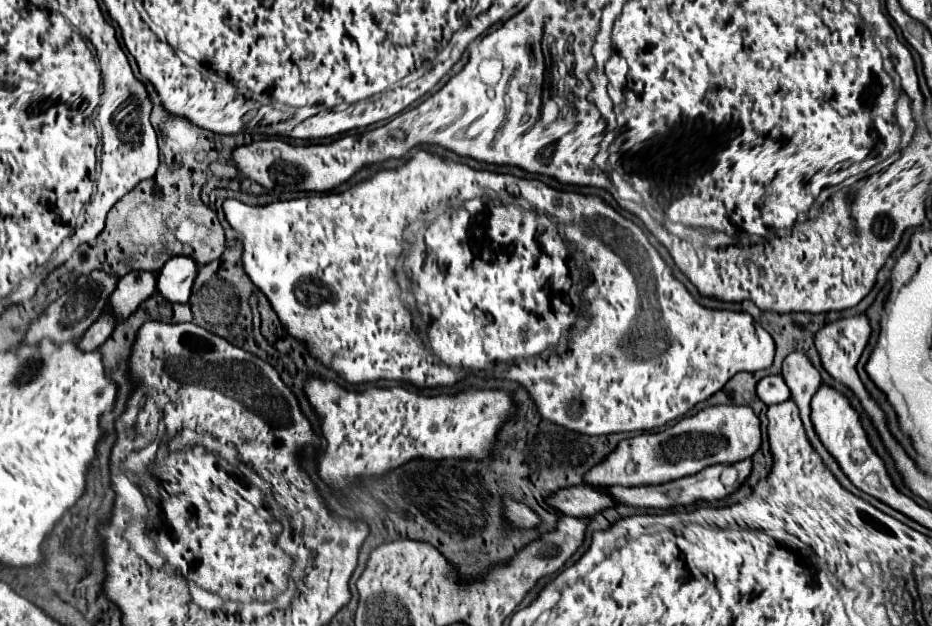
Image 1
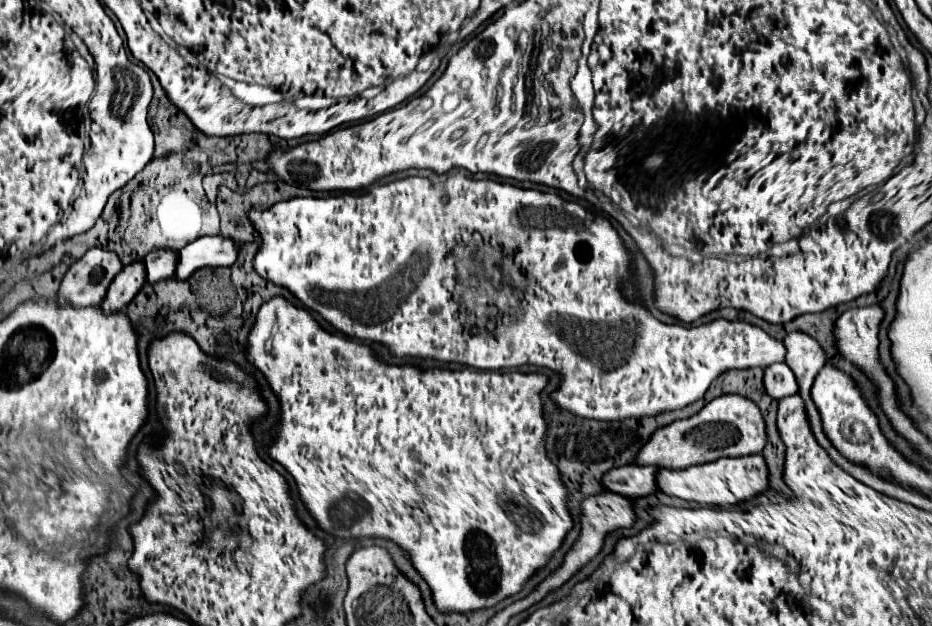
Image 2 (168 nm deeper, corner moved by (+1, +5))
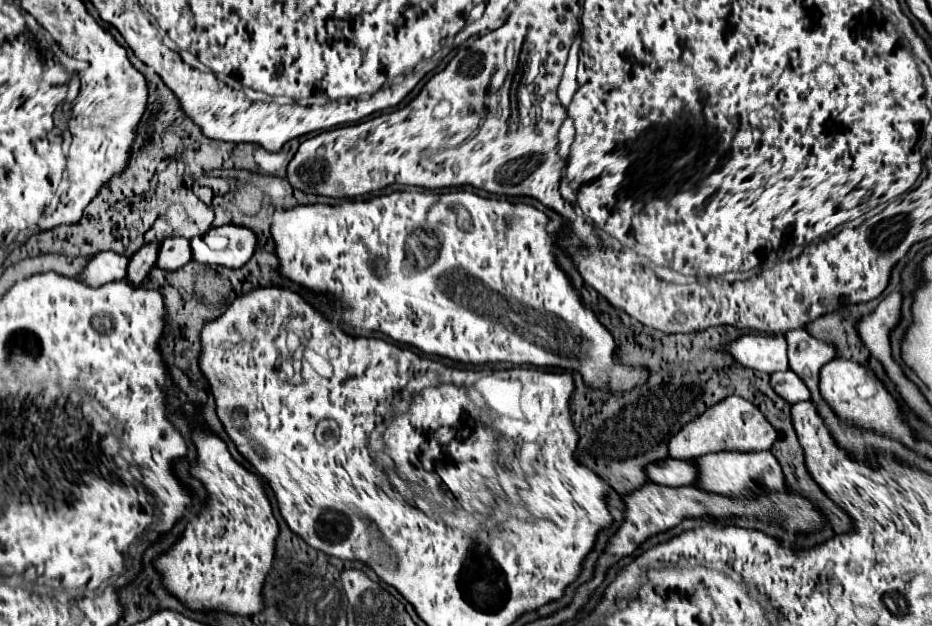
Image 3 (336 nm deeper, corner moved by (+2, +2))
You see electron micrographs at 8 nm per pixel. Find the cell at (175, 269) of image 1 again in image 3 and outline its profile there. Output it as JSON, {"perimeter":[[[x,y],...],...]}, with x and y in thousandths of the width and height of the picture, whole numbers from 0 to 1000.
{"perimeter":[[[238,359],[227,363],[217,379],[208,379],[204,388],[208,417],[258,430],[273,407],[277,379],[266,363]]]}

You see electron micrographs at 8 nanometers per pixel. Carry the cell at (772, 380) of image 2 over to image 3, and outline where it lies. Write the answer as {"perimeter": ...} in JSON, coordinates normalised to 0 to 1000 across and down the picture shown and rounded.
{"perimeter":[[[852,593],[828,596],[828,599],[826,599],[826,609],[828,609],[830,625],[835,625],[835,631],[839,631],[839,637],[843,637],[843,641],[850,644],[850,647],[869,637],[867,618],[863,615],[863,609],[861,609]]]}

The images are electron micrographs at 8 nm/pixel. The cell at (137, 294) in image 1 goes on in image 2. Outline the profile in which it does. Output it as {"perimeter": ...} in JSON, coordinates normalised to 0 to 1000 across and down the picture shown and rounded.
{"perimeter":[[[166,399],[162,406],[158,406],[158,412],[153,415],[156,422],[156,444],[160,454],[166,454],[171,447],[183,444],[188,435],[188,422],[190,422],[190,403],[179,403],[179,399]]]}

